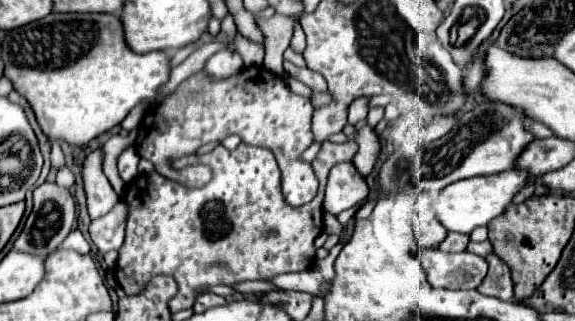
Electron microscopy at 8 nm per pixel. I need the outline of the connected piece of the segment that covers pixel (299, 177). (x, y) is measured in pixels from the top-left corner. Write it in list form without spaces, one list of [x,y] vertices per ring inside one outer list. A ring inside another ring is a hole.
[[[265,66],[245,68],[223,82],[207,80],[205,72],[189,76],[171,96],[146,114],[145,117],[155,117],[158,121],[151,124],[149,121],[148,128],[139,130],[136,140],[139,156],[153,162],[155,170],[167,178],[167,174],[171,174],[171,158],[191,154],[213,140],[239,134],[243,142],[251,146],[273,150],[281,168],[281,190],[289,206],[303,206],[311,202],[317,194],[319,180],[311,170],[311,162],[301,158],[301,154],[313,144],[311,118],[315,108],[309,98],[293,94],[287,84]]]

